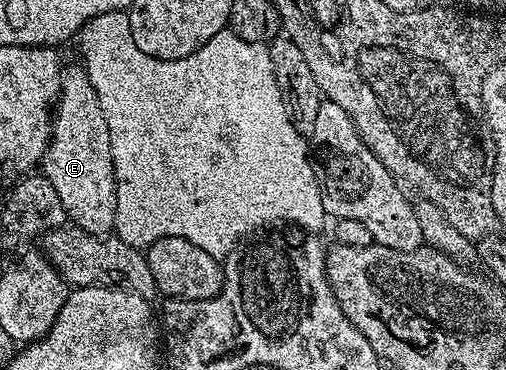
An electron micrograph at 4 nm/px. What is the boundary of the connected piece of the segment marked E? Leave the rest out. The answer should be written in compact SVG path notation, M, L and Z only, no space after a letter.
M69 68L65 72L64 84L60 87L60 99L54 106L52 140L49 141L48 150L44 153L42 173L48 178L54 191L58 191L58 199L62 199L62 207L68 213L68 221L75 228L101 235L111 234L115 230L116 180L114 163L110 155L110 127L106 127L106 115L102 115L98 95L83 68Z

